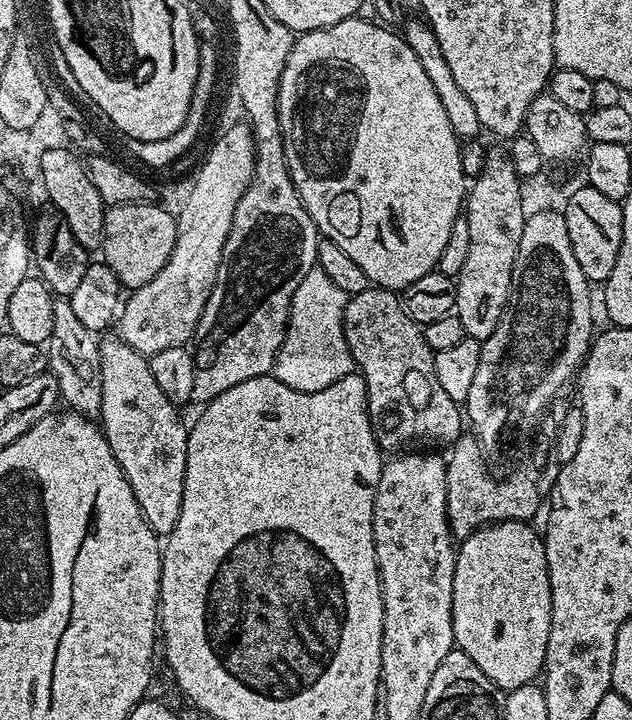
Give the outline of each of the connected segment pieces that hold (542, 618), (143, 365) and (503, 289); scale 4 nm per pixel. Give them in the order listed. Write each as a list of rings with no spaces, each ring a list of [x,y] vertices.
[[[503,520],[488,524],[474,534],[463,537],[456,549],[452,629],[455,647],[460,648],[478,665],[478,670],[502,690],[533,683],[544,669],[546,646],[550,638],[552,595],[550,574],[546,566],[544,537],[523,520]]]
[[[116,334],[101,339],[99,345],[102,380],[102,402],[100,413],[98,415],[99,423],[102,425],[103,434],[105,438],[108,439],[110,450],[118,462],[118,466],[122,470],[126,482],[130,482],[130,490],[134,490],[134,498],[138,500],[138,506],[142,510],[146,522],[156,531],[157,537],[167,537],[168,533],[174,530],[174,526],[178,526],[178,514],[182,514],[182,490],[184,489],[184,483],[186,482],[186,442],[188,441],[188,428],[186,427],[186,424],[183,424],[183,422],[180,421],[180,416],[176,413],[179,412],[177,405],[172,404],[170,398],[166,398],[166,394],[162,394],[162,390],[158,390],[158,382],[154,382],[154,374],[150,374],[150,366],[148,365],[147,356],[143,356],[141,352],[134,350]]]
[[[503,151],[492,152],[484,160],[476,181],[471,181],[466,192],[466,215],[470,226],[470,251],[466,253],[466,262],[462,265],[456,281],[456,311],[454,315],[462,322],[465,336],[473,336],[478,341],[490,338],[494,326],[502,318],[508,304],[510,282],[514,270],[514,258],[518,254],[518,242],[522,242],[522,230],[526,217],[522,212],[521,195],[519,194],[522,177],[516,173],[510,158]]]

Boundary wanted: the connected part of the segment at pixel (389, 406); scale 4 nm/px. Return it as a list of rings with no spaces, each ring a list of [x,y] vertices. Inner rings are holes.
[[[369,286],[362,294],[349,296],[344,311],[344,333],[352,363],[366,382],[368,417],[378,446],[388,454],[404,454],[409,450],[436,450],[439,444],[450,446],[462,435],[461,405],[454,403],[434,374],[434,354],[426,346],[424,329],[415,324],[400,305],[400,296],[386,288]]]

